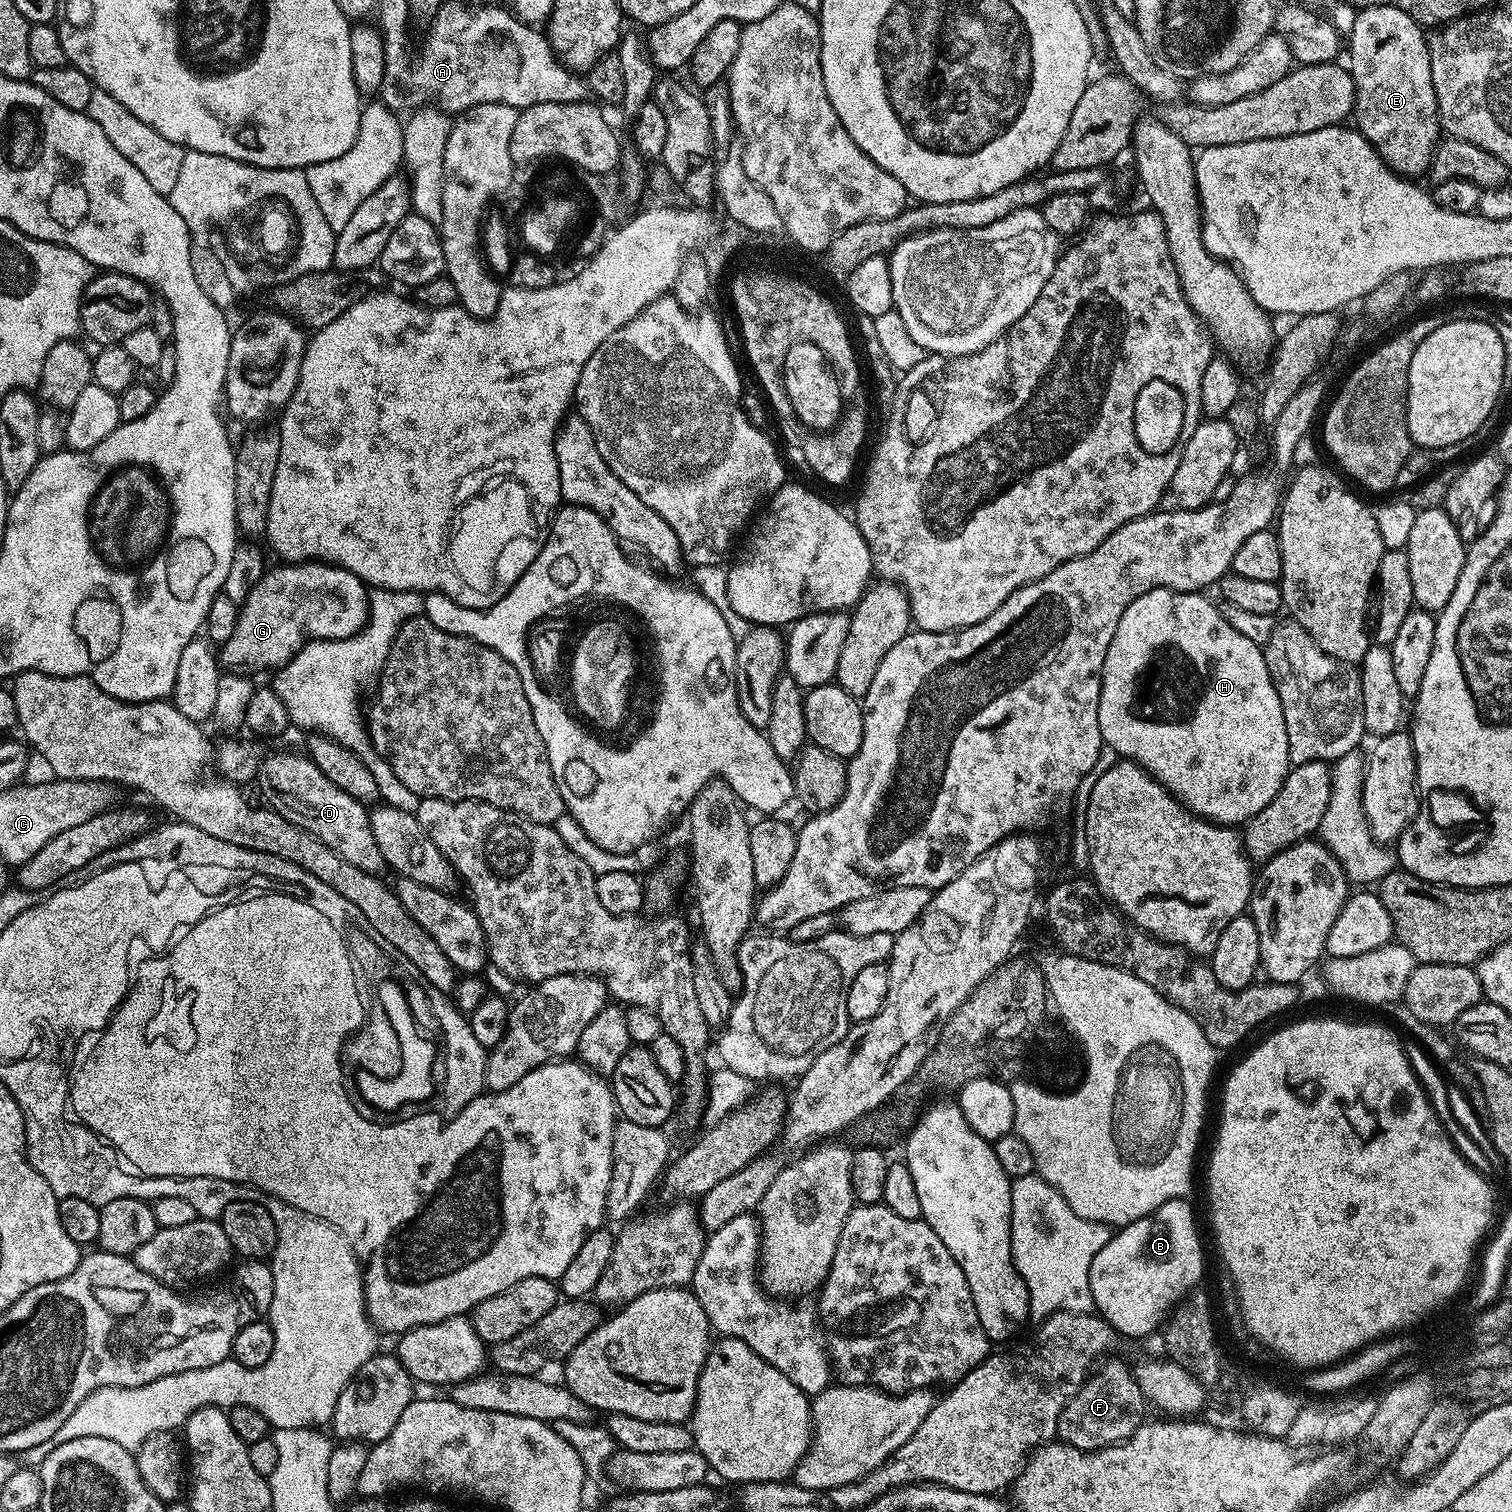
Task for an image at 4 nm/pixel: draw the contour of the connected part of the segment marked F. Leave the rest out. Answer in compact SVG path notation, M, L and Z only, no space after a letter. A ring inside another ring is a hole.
M1108 1358L1093 1371L1068 1400L1067 1406L1058 1418L1056 1436L1063 1443L1074 1446L1083 1452L1096 1452L1100 1448L1111 1448L1134 1434L1139 1424L1145 1423L1146 1401L1138 1386L1133 1369L1127 1368L1120 1360ZM1105 1363L1105 1364L1104 1364ZM1104 1364L1104 1365L1103 1365Z

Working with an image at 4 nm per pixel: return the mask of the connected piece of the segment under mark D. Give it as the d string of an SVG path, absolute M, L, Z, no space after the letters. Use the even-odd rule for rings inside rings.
M292 752L265 755L261 759L255 783L260 784L263 803L267 807L282 814L282 818L294 826L314 834L314 838L330 846L334 854L346 858L350 866L358 866L358 870L373 874L385 871L384 859L374 842L374 830L370 830L369 809L346 794L346 790L338 790L338 786L334 786L334 782L330 782L330 778L326 778L326 774L322 774L322 770L318 770L307 755L295 756Z

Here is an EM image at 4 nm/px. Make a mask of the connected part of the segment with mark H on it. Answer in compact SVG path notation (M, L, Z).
M1155 588L1142 594L1142 598L1134 598L1134 602L1126 606L1126 614L1122 614L1118 630L1114 630L1114 638L1106 650L1098 702L1098 726L1102 730L1105 745L1114 749L1117 757L1141 764L1171 796L1175 796L1195 816L1211 820L1214 824L1243 826L1259 812L1266 810L1274 794L1282 790L1282 782L1288 777L1290 767L1290 742L1286 738L1286 718L1282 718L1282 702L1278 698L1278 690L1274 690L1270 670L1266 670L1263 647L1250 642L1250 638L1243 634L1238 634L1238 630L1234 630L1234 626L1226 622L1223 611L1219 607L1215 608L1206 597L1207 595L1199 592L1175 592L1169 588Z

